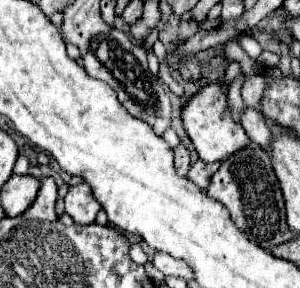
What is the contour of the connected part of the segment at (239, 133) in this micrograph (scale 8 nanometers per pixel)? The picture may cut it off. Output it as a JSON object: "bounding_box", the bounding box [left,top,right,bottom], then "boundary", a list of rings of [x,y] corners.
{"bounding_box":[181,62,251,162],"boundary":[[[231,62],[227,66],[225,72],[225,82],[213,82],[203,86],[197,94],[193,94],[187,104],[181,108],[181,122],[183,128],[187,132],[187,136],[191,138],[199,158],[203,162],[221,162],[223,158],[227,158],[231,152],[237,152],[241,146],[251,144],[251,140],[247,138],[245,130],[231,118],[229,114],[229,106],[227,106],[227,88],[233,84],[233,80],[243,74],[243,68],[239,62]]]}

